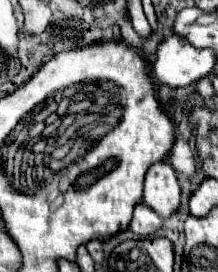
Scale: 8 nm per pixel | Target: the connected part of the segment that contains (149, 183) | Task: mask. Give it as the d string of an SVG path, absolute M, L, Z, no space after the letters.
M157 162L147 170L143 202L161 218L169 218L179 208L179 184L171 164Z

